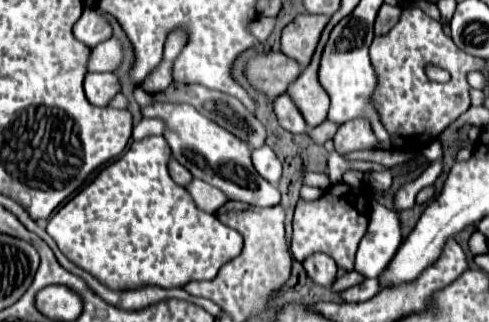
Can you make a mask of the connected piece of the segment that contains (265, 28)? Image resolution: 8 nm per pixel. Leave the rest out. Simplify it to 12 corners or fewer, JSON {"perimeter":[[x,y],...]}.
{"perimeter":[[258,17],[250,27],[264,43],[272,35],[276,17]]}

